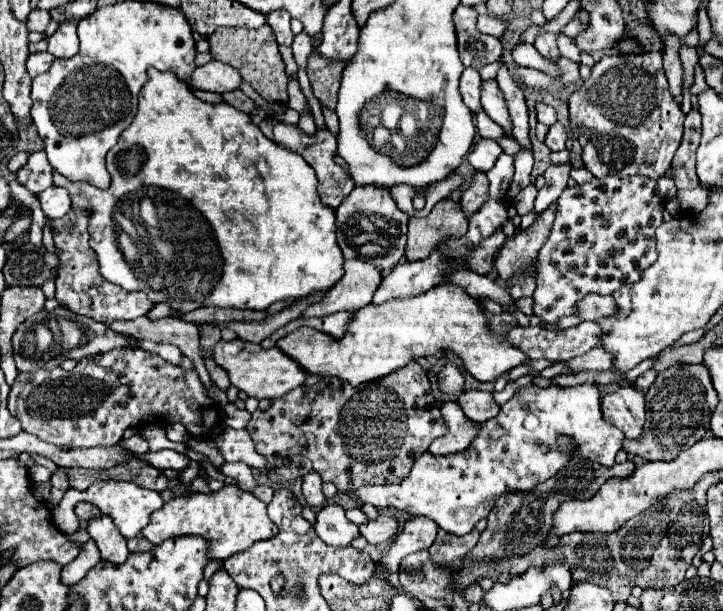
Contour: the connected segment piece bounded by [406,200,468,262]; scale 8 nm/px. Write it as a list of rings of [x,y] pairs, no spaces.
[[[442,200],[426,218],[410,218],[406,258],[410,262],[424,260],[430,256],[432,250],[438,248],[442,240],[464,236],[466,228],[468,220],[460,204],[452,200]]]

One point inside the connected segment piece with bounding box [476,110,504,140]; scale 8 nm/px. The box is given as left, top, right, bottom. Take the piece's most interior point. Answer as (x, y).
(487, 128)

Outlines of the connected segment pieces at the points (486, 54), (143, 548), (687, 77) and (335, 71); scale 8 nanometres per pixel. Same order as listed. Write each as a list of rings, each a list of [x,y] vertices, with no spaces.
[[[458,6],[454,12],[456,36],[460,40],[460,60],[466,68],[480,70],[490,62],[498,62],[502,56],[502,42],[494,36],[486,36],[476,28],[478,12],[472,6]]]
[[[134,536],[132,540],[128,540],[128,548],[130,548],[130,552],[138,554],[138,552],[150,552],[154,548],[154,544],[150,544],[144,536]]]
[[[682,46],[680,48],[680,60],[682,60],[682,66],[684,66],[684,76],[682,76],[682,92],[684,92],[694,82],[694,70],[696,70],[696,64],[698,64],[698,54],[696,54],[694,48]]]
[[[318,50],[310,52],[306,71],[312,82],[312,90],[324,108],[330,108],[330,110],[336,108],[338,88],[340,88],[340,80],[342,80],[342,72],[344,72],[346,64],[348,64],[348,60],[330,62]]]

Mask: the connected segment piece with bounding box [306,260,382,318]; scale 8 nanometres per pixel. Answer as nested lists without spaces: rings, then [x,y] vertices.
[[[346,260],[342,280],[338,280],[338,284],[328,290],[326,300],[318,300],[318,304],[306,308],[306,318],[324,318],[340,310],[356,312],[372,302],[380,282],[382,274],[372,264],[362,260]]]

